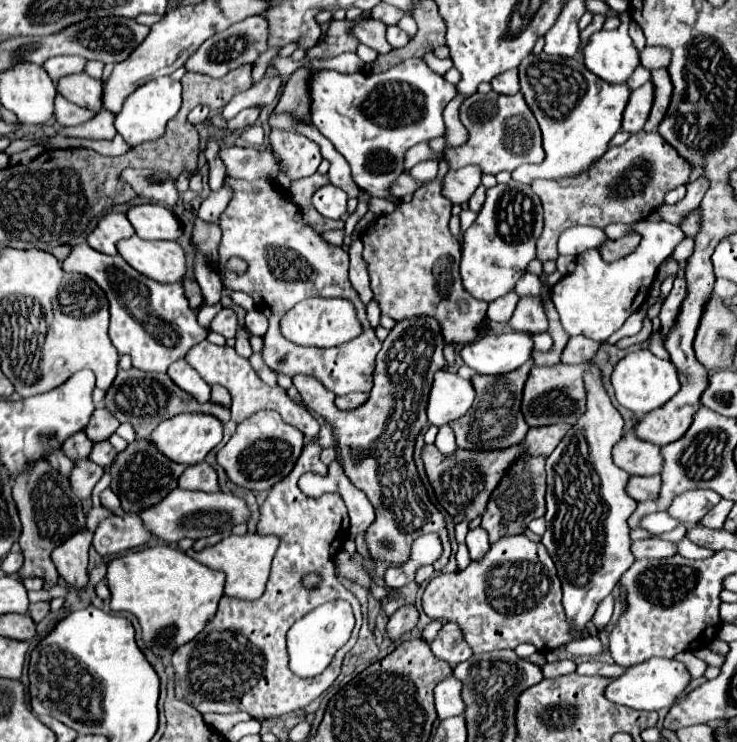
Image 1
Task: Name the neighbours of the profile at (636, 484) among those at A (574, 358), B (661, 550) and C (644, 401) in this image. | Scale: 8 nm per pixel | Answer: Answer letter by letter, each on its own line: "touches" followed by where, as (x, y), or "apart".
A: apart
B: apart
C: apart

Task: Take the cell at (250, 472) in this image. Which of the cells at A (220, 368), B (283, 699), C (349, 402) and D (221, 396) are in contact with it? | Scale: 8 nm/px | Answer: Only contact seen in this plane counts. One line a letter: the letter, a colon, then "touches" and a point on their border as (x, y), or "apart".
A: touches (281, 417)
B: touches (290, 471)
C: apart
D: apart

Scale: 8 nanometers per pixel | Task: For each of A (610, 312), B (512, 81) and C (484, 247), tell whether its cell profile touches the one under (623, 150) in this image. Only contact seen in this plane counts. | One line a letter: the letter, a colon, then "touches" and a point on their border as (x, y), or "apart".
A: touches (638, 220)
B: apart
C: touches (543, 217)

